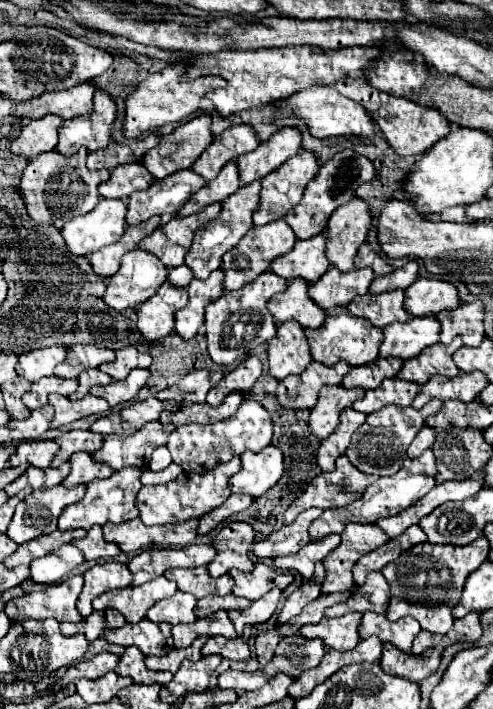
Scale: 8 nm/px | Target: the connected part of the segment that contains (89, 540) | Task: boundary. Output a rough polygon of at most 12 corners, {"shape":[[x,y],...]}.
{"shape":[[92,527],[74,543],[86,561],[120,555],[102,539],[102,527]]}

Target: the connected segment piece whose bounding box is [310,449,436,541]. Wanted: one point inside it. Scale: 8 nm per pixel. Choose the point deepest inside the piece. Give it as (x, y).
(388, 496)

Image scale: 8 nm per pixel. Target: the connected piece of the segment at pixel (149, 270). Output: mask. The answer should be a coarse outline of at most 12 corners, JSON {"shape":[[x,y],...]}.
{"shape":[[148,251],[122,257],[104,303],[138,309],[166,281],[168,269]]}

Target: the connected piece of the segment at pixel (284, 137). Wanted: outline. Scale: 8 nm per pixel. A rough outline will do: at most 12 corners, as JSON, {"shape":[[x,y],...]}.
{"shape":[[284,127],[236,161],[250,185],[300,151],[298,129]]}

